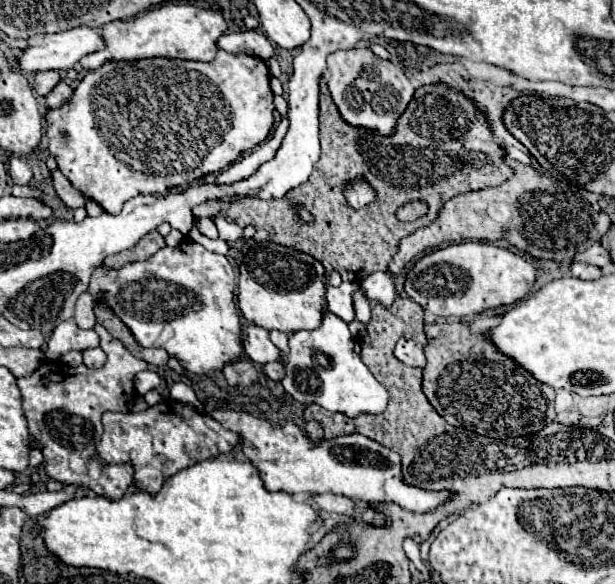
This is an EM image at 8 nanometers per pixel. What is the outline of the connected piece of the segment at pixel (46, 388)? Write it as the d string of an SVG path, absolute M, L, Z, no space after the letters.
M97 323L94 330L99 335L100 346L107 353L107 363L101 369L89 369L85 365L75 369L63 363L57 365L47 361L33 375L17 379L17 385L23 395L23 411L29 421L29 433L43 443L43 465L47 475L63 485L81 485L99 497L117 501L117 497L123 497L133 483L133 469L131 465L101 463L95 451L95 443L103 433L101 415L105 409L127 411L129 401L135 397L133 377L135 373L147 369L147 363L129 353L103 325Z

